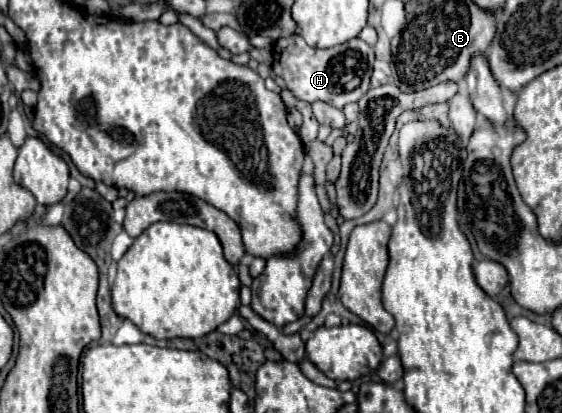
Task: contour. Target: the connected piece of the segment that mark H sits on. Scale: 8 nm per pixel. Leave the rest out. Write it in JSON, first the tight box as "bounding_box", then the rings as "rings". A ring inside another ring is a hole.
{"bounding_box":[272,35,374,109],"rings":[[[290,35],[286,39],[276,41],[272,69],[276,75],[284,79],[286,87],[298,99],[306,103],[324,101],[328,105],[344,109],[344,105],[360,101],[370,89],[372,63],[374,63],[372,47],[358,37],[330,49],[316,49],[316,47],[308,47],[300,35]],[[348,51],[350,51],[350,57],[348,57]]]}

